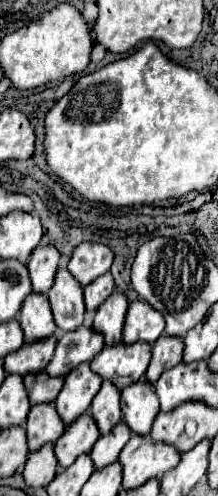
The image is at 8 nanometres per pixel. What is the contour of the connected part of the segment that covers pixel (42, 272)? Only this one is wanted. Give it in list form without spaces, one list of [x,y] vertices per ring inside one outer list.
[[[40,245],[34,249],[28,261],[28,269],[32,279],[32,289],[36,293],[46,293],[52,287],[58,261],[60,261],[60,253],[54,245]]]

